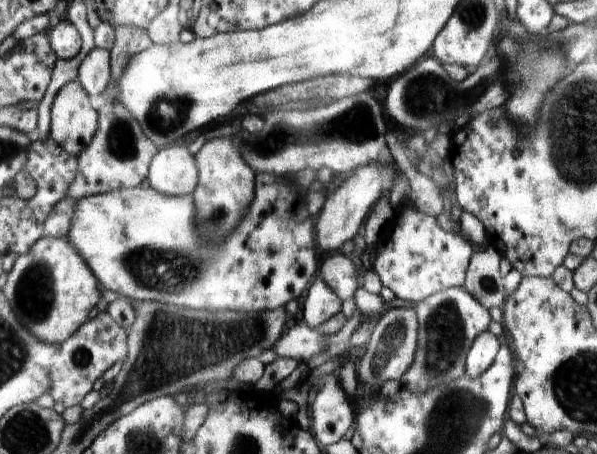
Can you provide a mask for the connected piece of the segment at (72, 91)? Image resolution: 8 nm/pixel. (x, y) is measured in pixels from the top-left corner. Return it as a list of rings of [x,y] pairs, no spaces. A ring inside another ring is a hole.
[[[77,81],[61,89],[53,103],[51,137],[63,145],[71,155],[81,155],[91,147],[99,133],[99,111],[91,107],[87,89]]]

